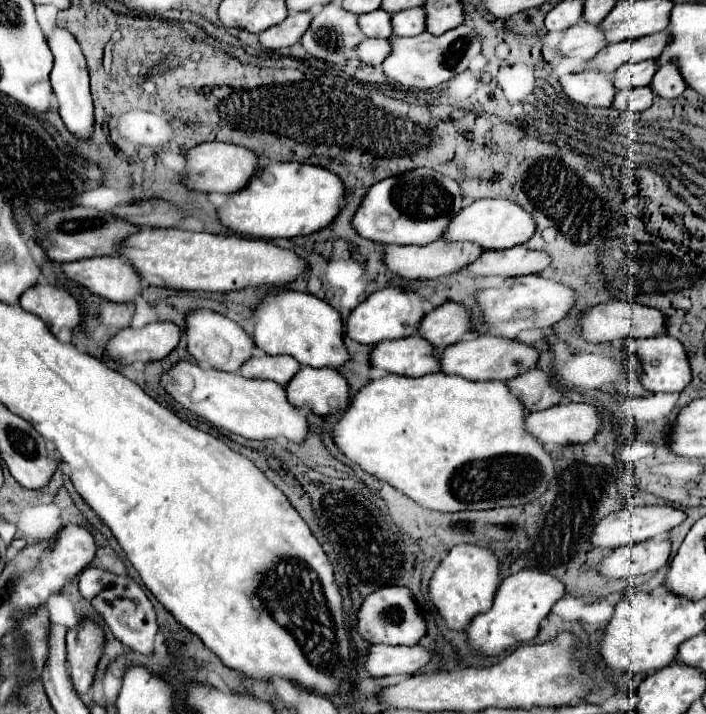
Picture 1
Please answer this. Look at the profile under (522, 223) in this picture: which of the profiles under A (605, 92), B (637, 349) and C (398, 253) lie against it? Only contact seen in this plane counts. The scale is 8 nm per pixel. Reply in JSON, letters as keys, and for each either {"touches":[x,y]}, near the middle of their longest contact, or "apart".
{"A":"apart","B":"apart","C":{"touches":[464,241]}}

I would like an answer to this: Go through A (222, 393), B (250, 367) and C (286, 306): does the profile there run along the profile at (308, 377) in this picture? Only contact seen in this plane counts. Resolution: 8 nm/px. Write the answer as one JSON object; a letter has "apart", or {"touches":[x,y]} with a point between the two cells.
{"A":{"touches":[289,402]},"B":{"touches":[293,376]},"C":{"touches":[318,367]}}

